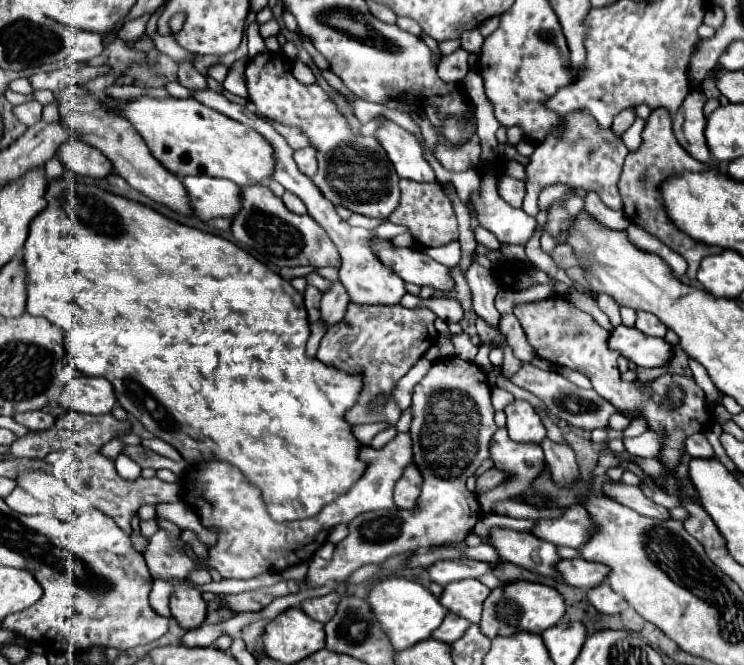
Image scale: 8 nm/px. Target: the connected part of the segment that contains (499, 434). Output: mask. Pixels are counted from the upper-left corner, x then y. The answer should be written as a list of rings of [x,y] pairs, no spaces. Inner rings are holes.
[[[498,429],[498,431],[494,433],[492,443],[490,443],[490,453],[492,453],[490,457],[494,459],[494,467],[496,467],[496,469],[502,469],[502,471],[508,471],[508,473],[510,473],[510,479],[508,479],[508,483],[504,483],[502,487],[496,487],[496,489],[492,489],[492,491],[488,491],[488,493],[480,493],[480,495],[478,495],[478,501],[480,501],[480,505],[482,505],[484,511],[490,511],[492,505],[494,505],[496,501],[500,501],[500,499],[510,499],[510,497],[520,495],[520,493],[524,493],[526,489],[530,489],[532,483],[534,483],[534,479],[536,479],[536,477],[542,473],[542,469],[544,469],[544,453],[542,453],[542,447],[540,447],[538,443],[514,443],[514,441],[508,437],[506,429]]]

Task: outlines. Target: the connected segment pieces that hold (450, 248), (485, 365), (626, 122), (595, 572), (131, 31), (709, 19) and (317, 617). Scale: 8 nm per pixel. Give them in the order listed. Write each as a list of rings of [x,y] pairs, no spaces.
[[[452,241],[448,245],[442,245],[436,249],[436,259],[444,265],[456,265],[460,259],[460,245],[458,241]]]
[[[482,341],[480,351],[478,351],[476,359],[474,359],[474,363],[476,363],[478,367],[482,367],[486,372],[489,371],[489,355],[492,349],[500,349],[500,345],[494,343],[494,341]]]
[[[626,109],[626,111],[620,111],[616,117],[614,117],[614,123],[612,123],[612,129],[618,133],[618,135],[622,135],[632,123],[634,123],[634,119],[636,119],[636,113],[634,113],[634,109]]]
[[[582,557],[560,561],[558,571],[562,573],[562,581],[566,581],[568,585],[578,587],[582,591],[588,591],[588,589],[596,587],[598,583],[604,583],[606,575],[610,575],[610,569],[606,565],[586,561]]]
[[[146,13],[144,17],[138,17],[138,19],[128,21],[126,27],[122,27],[122,29],[118,31],[118,35],[124,37],[124,39],[136,39],[138,35],[144,35],[144,33],[146,33],[146,23],[148,23],[150,17],[152,17],[152,13]]]
[[[714,6],[712,9],[708,10],[704,17],[704,23],[714,29],[719,28],[725,19],[725,15],[721,10],[722,9],[718,6]]]
[[[330,593],[330,595],[324,595],[324,597],[306,599],[302,603],[302,611],[308,617],[312,617],[314,621],[320,621],[320,623],[326,625],[334,617],[334,611],[338,609],[338,603],[340,603],[340,595],[338,593]]]

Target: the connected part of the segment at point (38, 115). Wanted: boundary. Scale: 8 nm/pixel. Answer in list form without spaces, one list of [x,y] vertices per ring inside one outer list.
[[[30,101],[30,103],[24,103],[24,105],[16,105],[14,107],[14,113],[16,113],[16,117],[22,123],[26,123],[30,127],[36,121],[42,119],[42,105],[38,101]]]

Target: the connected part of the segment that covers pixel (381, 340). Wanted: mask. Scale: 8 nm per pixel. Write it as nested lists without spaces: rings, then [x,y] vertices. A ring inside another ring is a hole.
[[[348,303],[342,323],[328,327],[326,335],[320,341],[316,357],[328,365],[334,365],[344,371],[362,371],[364,389],[360,393],[358,405],[346,413],[348,423],[374,423],[388,421],[396,425],[400,419],[400,407],[392,397],[396,383],[410,371],[410,367],[432,347],[436,345],[436,315],[430,309],[406,309],[402,305],[358,305]],[[374,401],[382,401],[380,407],[372,407]]]

